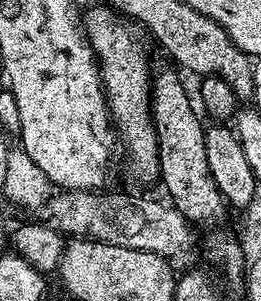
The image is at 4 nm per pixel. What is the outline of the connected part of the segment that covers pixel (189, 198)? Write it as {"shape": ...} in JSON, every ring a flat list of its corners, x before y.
{"shape":[[162,71,159,75,157,72,152,79,152,114,158,137,158,173,161,182,166,182,169,202,182,216,190,220,191,224,214,227,225,221,228,204,212,177,212,169,208,169,203,116,195,104,195,108,190,104,190,95,185,85,178,80,179,72,174,71]]}

